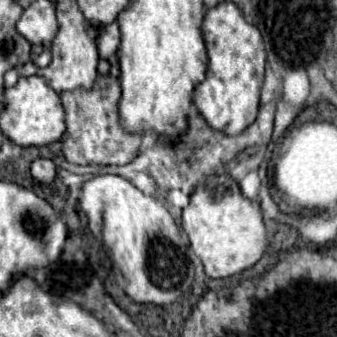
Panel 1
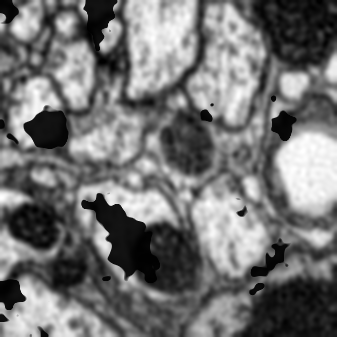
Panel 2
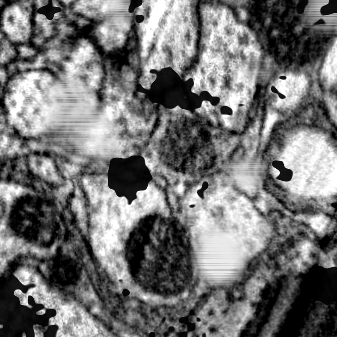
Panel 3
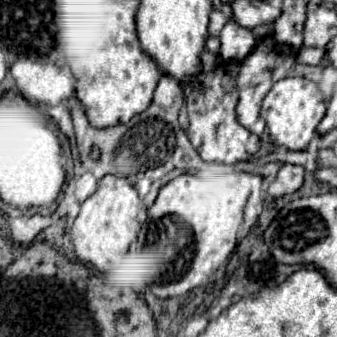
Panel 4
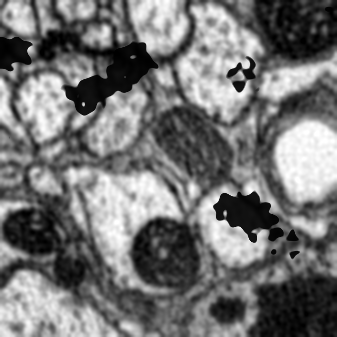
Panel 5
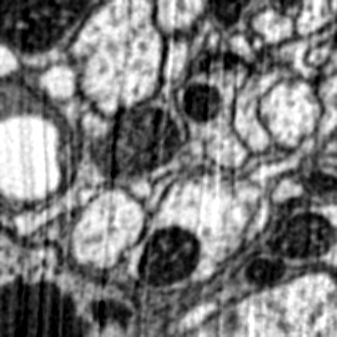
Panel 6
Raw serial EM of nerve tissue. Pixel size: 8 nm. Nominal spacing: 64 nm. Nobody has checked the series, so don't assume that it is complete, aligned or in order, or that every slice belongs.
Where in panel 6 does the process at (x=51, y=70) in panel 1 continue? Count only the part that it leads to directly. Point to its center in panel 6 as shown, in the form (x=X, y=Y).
(x=245, y=121)

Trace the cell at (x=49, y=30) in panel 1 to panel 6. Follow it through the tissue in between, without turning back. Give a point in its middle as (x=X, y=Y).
(x=315, y=16)

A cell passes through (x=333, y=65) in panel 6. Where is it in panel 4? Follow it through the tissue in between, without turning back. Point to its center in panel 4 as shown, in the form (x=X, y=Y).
(x=328, y=82)

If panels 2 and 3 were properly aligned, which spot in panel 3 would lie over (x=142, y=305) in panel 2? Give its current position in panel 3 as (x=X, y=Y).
(x=137, y=310)

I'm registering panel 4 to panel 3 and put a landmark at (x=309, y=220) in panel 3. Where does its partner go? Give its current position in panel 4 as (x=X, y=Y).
(x=37, y=226)

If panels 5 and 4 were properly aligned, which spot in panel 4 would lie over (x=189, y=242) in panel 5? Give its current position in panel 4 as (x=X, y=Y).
(x=147, y=236)

